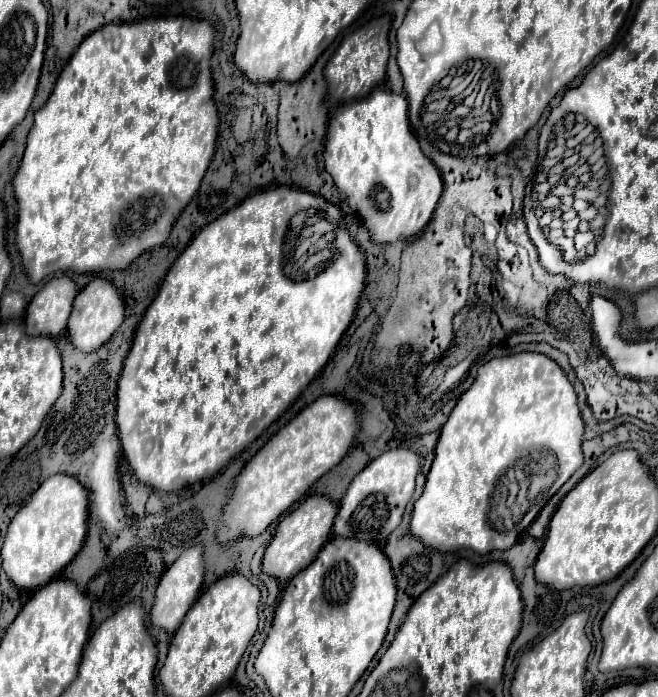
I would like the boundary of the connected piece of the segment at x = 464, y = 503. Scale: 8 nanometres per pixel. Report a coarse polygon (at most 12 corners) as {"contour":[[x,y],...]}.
{"contour":[[541,353],[485,363],[441,429],[411,533],[515,545],[583,465]]}

